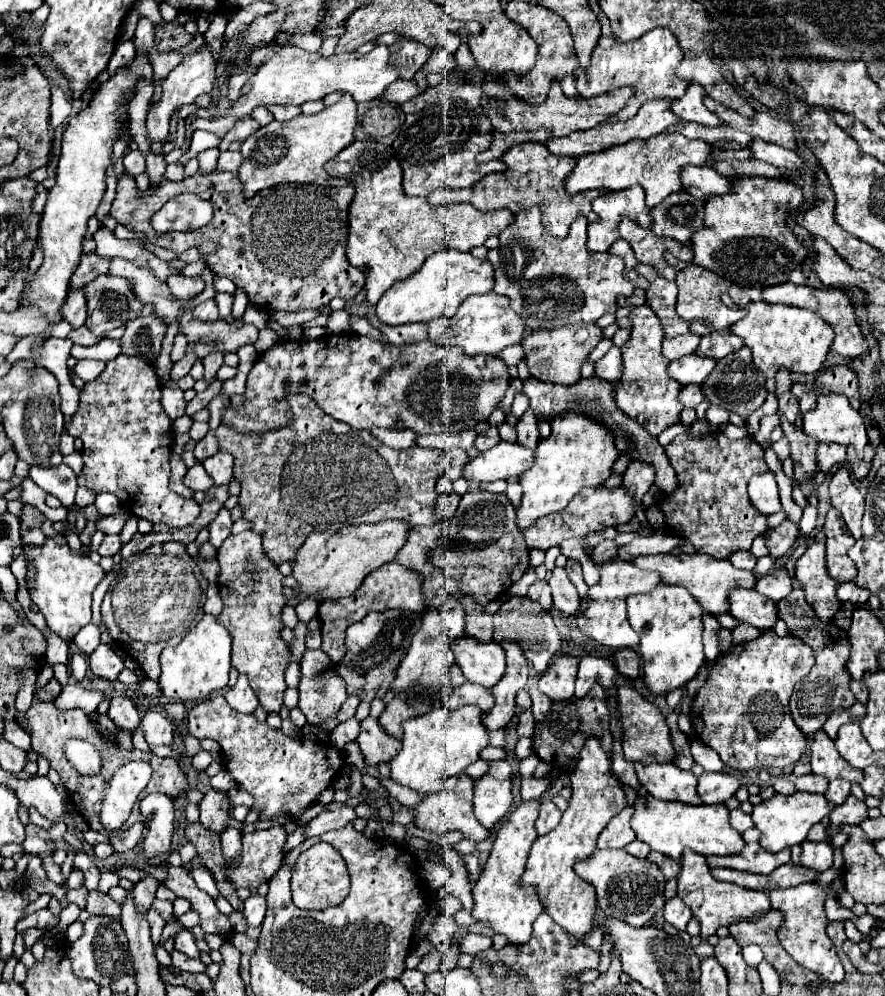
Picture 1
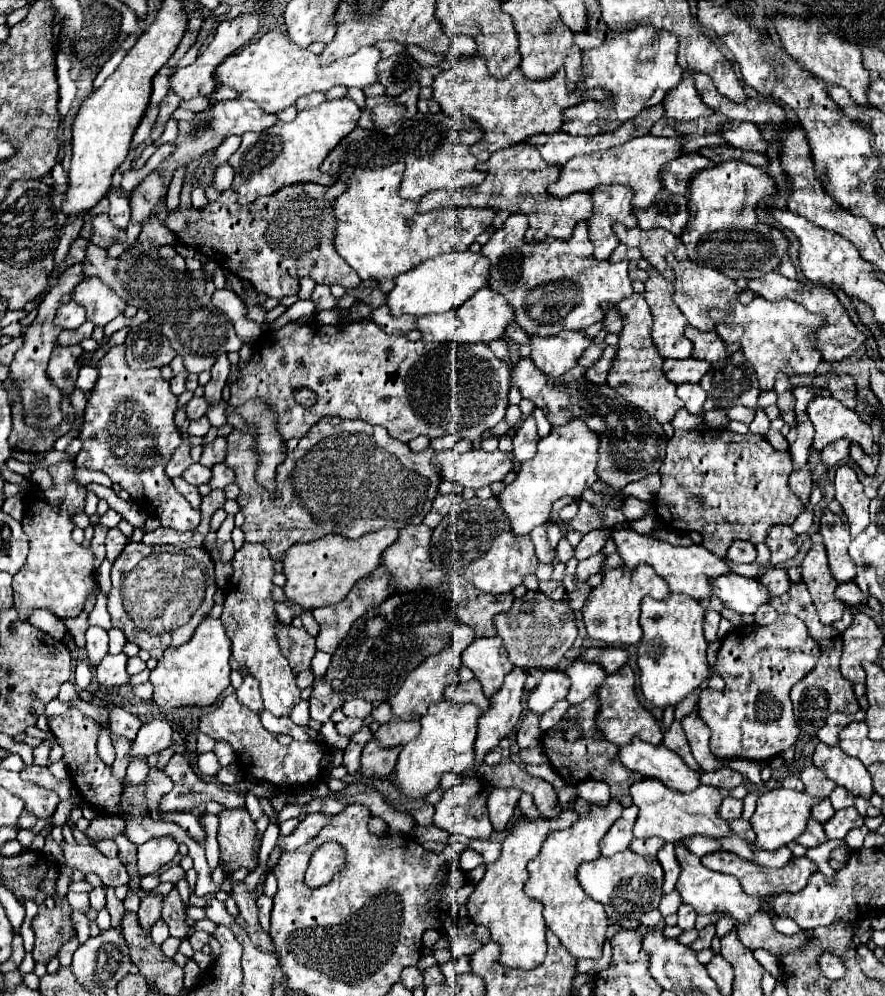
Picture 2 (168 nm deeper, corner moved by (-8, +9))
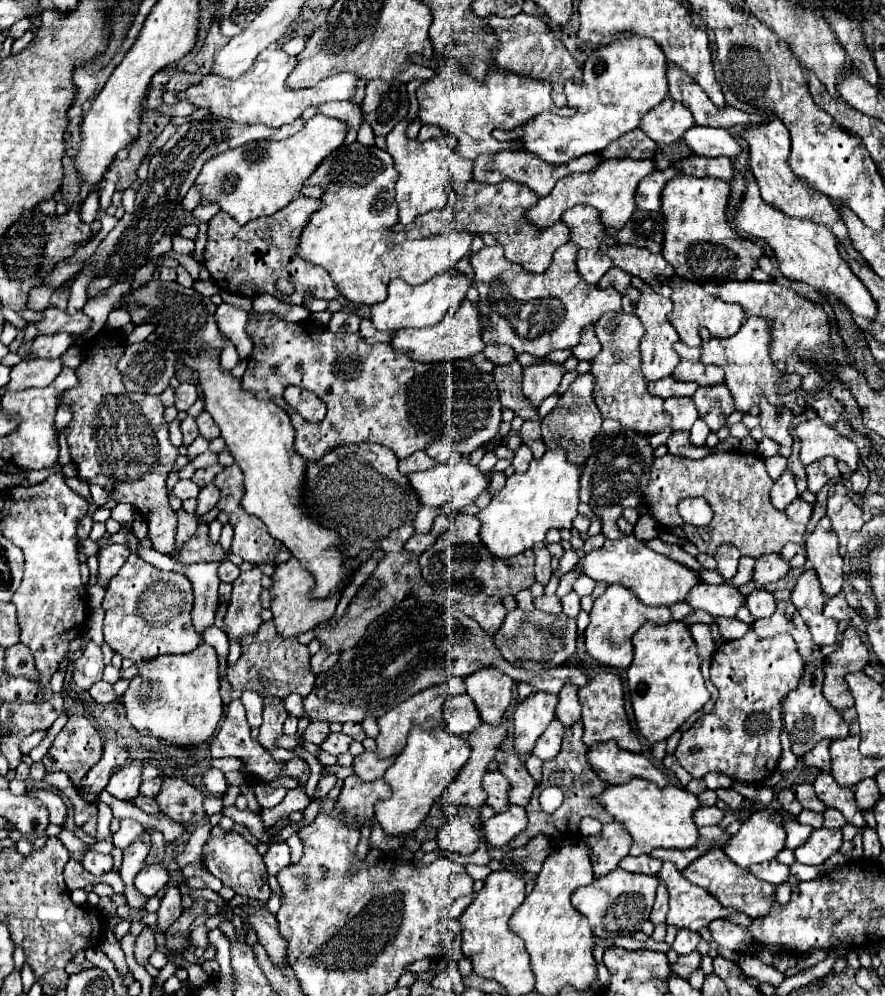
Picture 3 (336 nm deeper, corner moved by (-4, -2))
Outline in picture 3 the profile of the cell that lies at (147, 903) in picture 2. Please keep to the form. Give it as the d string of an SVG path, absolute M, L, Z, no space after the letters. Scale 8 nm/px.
M145 928L141 934L139 934L139 938L137 938L137 942L135 942L135 960L137 960L137 964L141 964L141 966L147 966L149 964L149 956L155 952L155 936L153 936L153 930L151 928Z

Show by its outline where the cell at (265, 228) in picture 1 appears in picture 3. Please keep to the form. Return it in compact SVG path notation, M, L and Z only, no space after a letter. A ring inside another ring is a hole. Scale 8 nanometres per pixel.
M303 196L291 202L289 206L285 206L283 210L271 216L251 220L245 226L239 226L229 214L223 212L213 216L209 220L209 236L205 248L205 266L211 274L211 280L221 290L227 290L237 296L253 296L253 294L267 292L279 298L281 302L289 302L289 304L303 304L307 292L313 292L315 298L323 298L323 300L339 298L339 292L331 282L331 276L325 270L319 270L319 266L311 266L309 262L299 260L295 254L301 228L309 222L309 216L319 206L321 206L319 200ZM279 278L293 282L295 292L291 296L285 296L277 290Z

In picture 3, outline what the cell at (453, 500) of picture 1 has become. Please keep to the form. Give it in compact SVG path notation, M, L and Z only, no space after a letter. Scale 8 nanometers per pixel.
M429 532L429 534L421 534L421 536L413 536L413 538L409 538L407 540L407 546L405 546L405 550L409 550L411 554L423 554L427 548L431 548L433 544L435 544L435 540L437 540L437 536L433 534L433 532Z

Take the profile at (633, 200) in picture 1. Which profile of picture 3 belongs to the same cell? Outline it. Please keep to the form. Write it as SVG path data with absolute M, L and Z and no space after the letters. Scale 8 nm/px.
M575 206L563 212L561 220L571 230L571 240L579 244L577 252L577 272L589 282L597 284L601 276L611 268L611 260L601 254L601 244L605 242L605 226L599 222L599 214L589 206Z

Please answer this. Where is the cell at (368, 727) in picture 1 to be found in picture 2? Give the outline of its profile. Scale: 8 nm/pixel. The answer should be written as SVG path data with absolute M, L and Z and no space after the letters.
M373 737L361 753L361 773L365 777L387 777L395 769L401 747L381 747Z

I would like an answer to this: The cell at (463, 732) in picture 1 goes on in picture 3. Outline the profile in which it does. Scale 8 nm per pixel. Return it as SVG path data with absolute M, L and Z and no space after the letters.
M413 728L407 736L407 746L395 758L393 766L385 772L385 782L391 786L391 798L379 802L375 806L375 820L381 824L387 836L407 834L419 828L419 824L427 818L433 802L443 794L449 782L461 772L465 762L469 760L471 748L469 742L445 732L443 728L423 730Z

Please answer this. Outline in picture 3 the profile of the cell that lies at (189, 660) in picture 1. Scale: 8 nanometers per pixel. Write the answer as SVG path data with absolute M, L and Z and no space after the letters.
M199 644L193 652L181 654L181 656L157 656L151 660L143 660L137 664L139 674L129 680L129 688L121 696L123 710L131 726L141 732L143 736L153 736L167 746L177 748L193 748L209 740L221 720L223 714L223 702L219 696L219 674L217 674L217 652L209 644Z

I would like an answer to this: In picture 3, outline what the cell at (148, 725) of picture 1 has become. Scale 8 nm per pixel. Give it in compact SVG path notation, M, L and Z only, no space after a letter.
M133 762L131 766L123 768L119 774L111 776L109 784L107 784L107 792L111 796L115 796L117 800L127 800L131 802L137 794L139 794L139 786L141 786L141 762Z

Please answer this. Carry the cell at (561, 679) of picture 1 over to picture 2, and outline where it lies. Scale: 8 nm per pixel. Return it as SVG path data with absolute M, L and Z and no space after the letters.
M547 669L541 677L539 687L531 691L527 703L529 707L537 707L537 713L543 713L549 707L553 707L553 703L565 699L569 693L569 687L571 687L571 679L565 671Z

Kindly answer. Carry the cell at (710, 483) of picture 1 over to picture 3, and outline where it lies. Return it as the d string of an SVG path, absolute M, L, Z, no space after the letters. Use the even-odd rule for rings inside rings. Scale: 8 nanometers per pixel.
M735 450L713 454L701 460L665 454L661 458L655 458L651 466L649 484L643 490L643 498L649 508L649 514L661 526L683 524L687 540L693 542L699 552L713 556L721 542L731 542L739 548L743 556L759 558L763 554L779 554L787 542L801 544L805 536L805 526L791 522L783 512L773 508L769 498L771 486L773 482L759 454ZM687 496L701 496L709 502L713 510L713 520L709 526L695 528L681 520L677 504Z

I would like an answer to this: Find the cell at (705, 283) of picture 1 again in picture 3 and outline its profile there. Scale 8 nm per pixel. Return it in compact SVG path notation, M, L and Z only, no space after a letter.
M673 276L671 278L671 288L673 288L673 294L671 294L671 302L673 302L673 310L671 310L671 316L669 316L669 322L673 324L673 328L677 330L679 334L679 340L687 346L699 346L701 338L699 338L699 328L707 328L709 334L713 338L729 338L733 336L739 326L743 324L743 310L741 306L735 306L735 304L727 304L719 298L715 298L713 294L709 294L707 290L703 290L701 286L697 284L691 284L679 276Z

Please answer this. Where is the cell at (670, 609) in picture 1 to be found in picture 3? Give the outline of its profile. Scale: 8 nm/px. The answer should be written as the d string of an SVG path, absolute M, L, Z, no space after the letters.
M651 622L643 624L633 636L633 650L635 658L627 670L627 684L635 722L639 734L649 742L649 746L655 746L679 730L695 712L703 710L709 702L709 692L701 676L701 660L695 642L683 622L669 622L667 626L655 626Z

